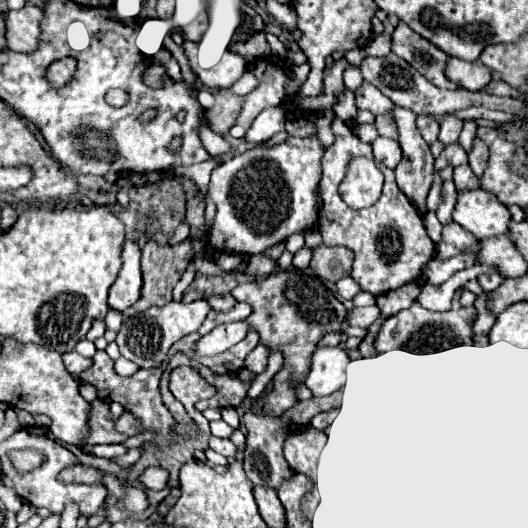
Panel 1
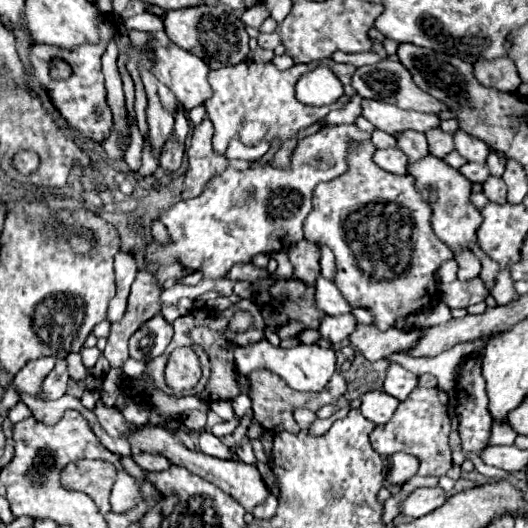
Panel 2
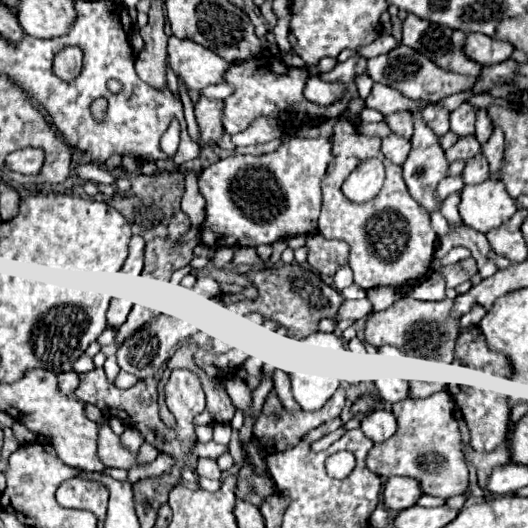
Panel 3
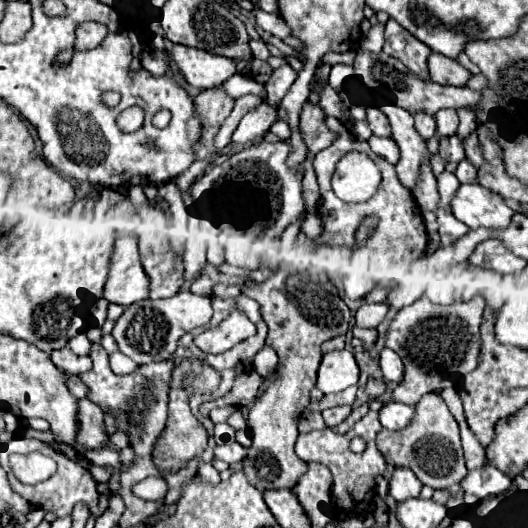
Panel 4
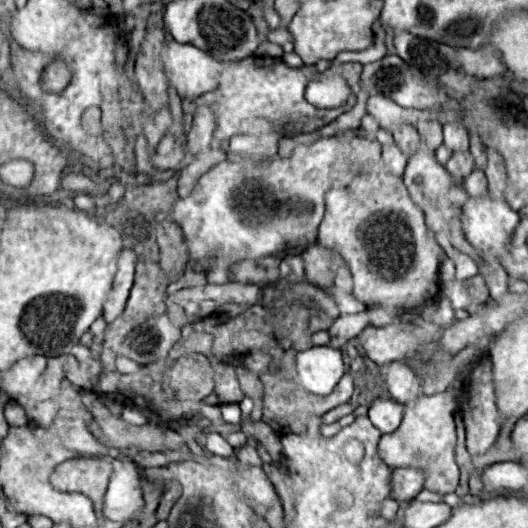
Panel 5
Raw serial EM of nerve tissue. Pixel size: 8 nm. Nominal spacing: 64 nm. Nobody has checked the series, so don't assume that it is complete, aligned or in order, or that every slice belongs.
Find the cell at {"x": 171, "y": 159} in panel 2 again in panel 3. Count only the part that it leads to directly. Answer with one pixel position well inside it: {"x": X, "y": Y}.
{"x": 136, "y": 118}

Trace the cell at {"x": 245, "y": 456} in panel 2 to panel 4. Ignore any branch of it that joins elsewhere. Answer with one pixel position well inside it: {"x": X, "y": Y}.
{"x": 230, "y": 516}

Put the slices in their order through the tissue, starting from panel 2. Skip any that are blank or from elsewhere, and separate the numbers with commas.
2, 5, 3, 1, 4

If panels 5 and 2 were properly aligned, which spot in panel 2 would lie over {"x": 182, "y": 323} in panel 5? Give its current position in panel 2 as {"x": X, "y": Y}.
{"x": 174, "y": 317}

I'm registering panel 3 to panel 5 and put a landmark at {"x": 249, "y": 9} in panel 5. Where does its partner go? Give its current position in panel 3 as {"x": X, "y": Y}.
{"x": 247, "y": 8}

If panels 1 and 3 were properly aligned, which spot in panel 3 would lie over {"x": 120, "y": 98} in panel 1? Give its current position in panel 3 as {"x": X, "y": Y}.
{"x": 121, "y": 88}

